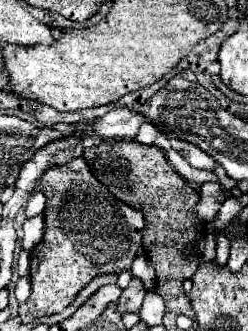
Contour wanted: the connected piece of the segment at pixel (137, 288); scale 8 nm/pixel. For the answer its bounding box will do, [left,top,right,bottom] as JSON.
[117,279,145,315]

